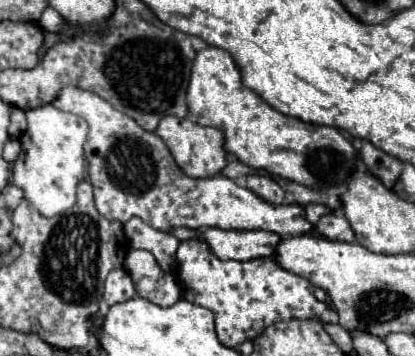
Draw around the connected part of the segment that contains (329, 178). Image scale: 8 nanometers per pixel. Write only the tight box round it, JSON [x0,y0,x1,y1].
[187,46,357,188]

